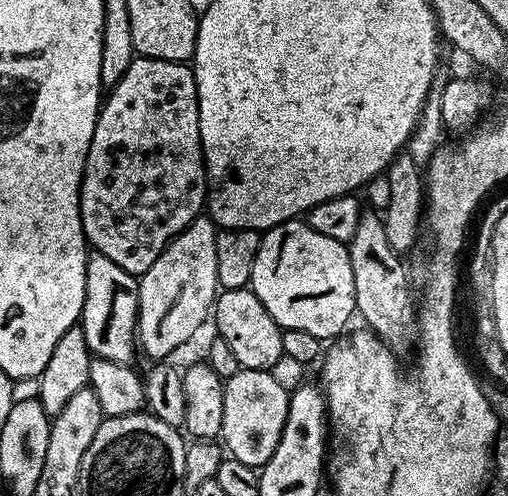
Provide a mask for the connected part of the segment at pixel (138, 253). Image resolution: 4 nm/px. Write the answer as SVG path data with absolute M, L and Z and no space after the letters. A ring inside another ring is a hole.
M136 57L132 60L126 75L118 85L109 89L100 115L96 117L94 136L90 140L90 148L84 165L84 179L80 185L80 219L84 229L84 237L88 239L89 247L102 256L110 256L118 268L137 276L146 272L154 260L168 247L168 242L178 236L195 218L201 217L208 196L208 170L204 167L204 149L200 139L200 113L198 112L197 84L195 71L182 62L154 60L153 58Z

